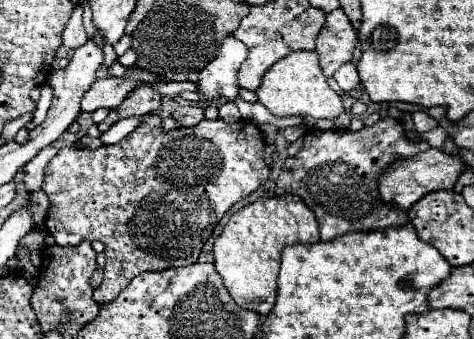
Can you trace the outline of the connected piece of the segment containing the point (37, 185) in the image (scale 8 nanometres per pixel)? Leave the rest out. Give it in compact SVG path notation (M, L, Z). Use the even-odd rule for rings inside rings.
M48 145L48 147L42 149L32 161L28 161L28 163L24 165L24 183L26 183L26 189L28 189L30 193L42 189L44 169L46 169L48 161L54 157L56 151L58 151L56 147L50 147L50 145Z

